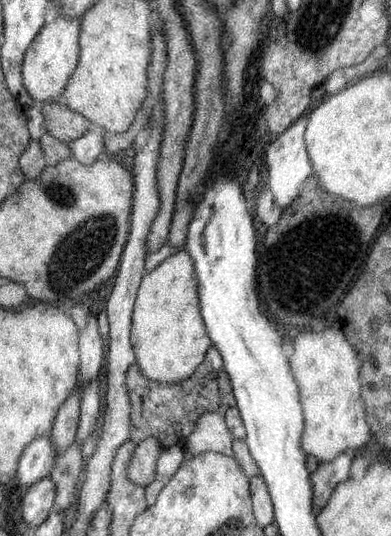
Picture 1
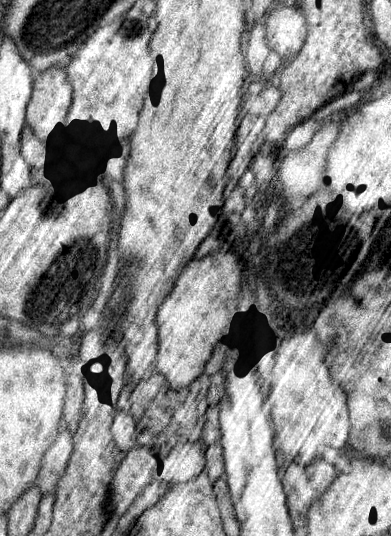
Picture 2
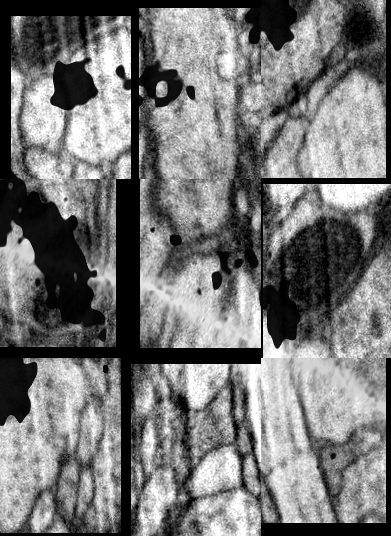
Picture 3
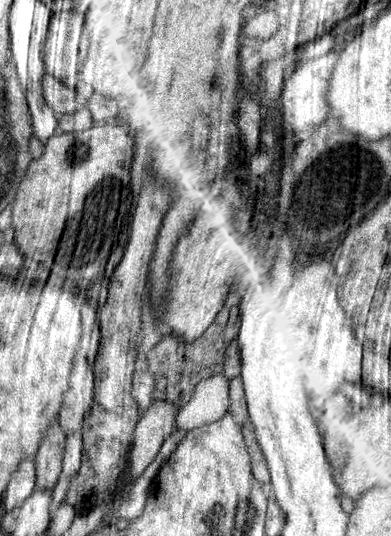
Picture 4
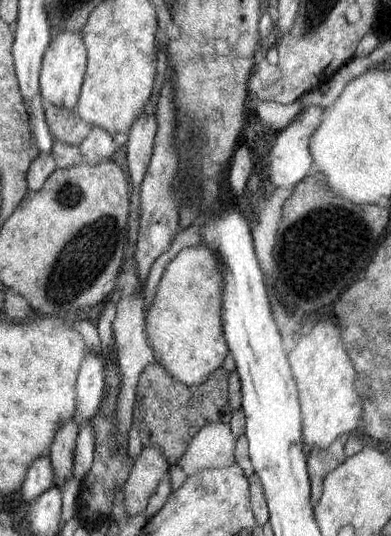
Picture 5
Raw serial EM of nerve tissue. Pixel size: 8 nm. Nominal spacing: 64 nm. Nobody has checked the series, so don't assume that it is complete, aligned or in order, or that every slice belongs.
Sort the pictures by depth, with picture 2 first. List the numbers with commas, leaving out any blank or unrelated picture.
2, 4, 3, 5, 1

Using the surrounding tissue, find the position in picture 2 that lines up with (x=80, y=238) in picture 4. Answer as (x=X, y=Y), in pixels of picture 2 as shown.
(x=54, y=293)

